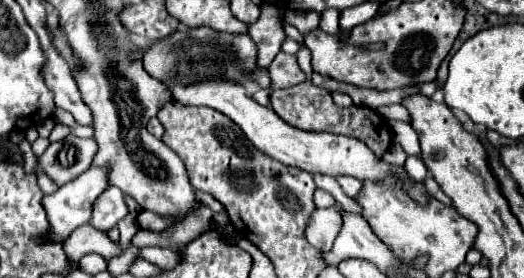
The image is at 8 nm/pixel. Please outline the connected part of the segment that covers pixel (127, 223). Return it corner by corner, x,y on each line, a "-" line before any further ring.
128,214
118,222
117,227
120,231
120,239
117,244
122,250
125,250
130,246
130,241
139,230
139,226
136,224
135,217

